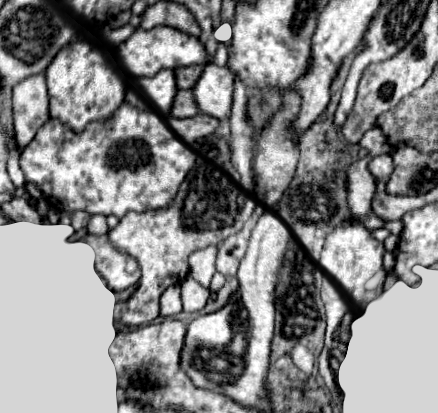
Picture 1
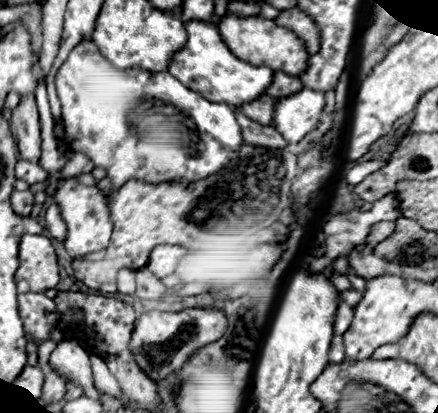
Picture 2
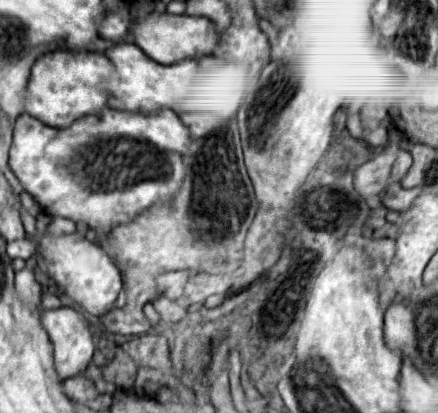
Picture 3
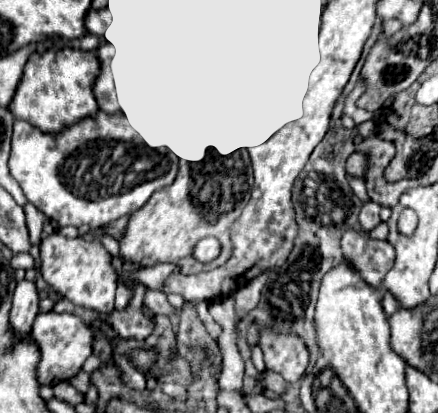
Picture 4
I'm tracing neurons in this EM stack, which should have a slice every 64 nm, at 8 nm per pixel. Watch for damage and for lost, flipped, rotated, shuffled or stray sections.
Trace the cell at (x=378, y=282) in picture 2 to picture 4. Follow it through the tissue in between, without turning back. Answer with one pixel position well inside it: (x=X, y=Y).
(x=408, y=282)

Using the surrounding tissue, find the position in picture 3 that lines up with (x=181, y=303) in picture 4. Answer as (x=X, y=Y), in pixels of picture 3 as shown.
(x=183, y=306)

